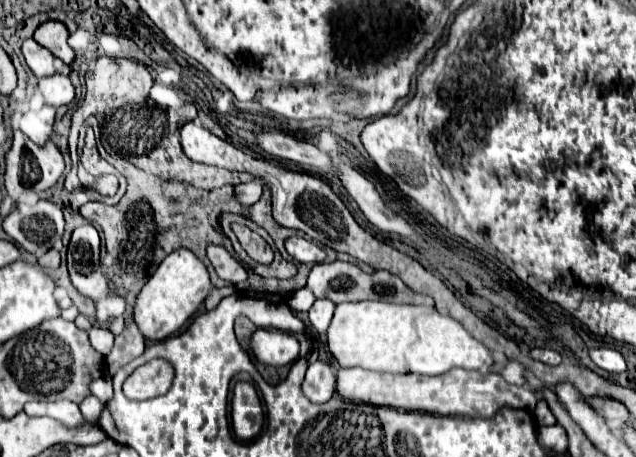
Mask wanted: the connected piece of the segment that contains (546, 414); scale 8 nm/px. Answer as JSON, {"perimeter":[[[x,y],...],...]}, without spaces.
{"perimeter":[[[539,399],[533,415],[535,415],[535,421],[537,421],[539,427],[541,427],[541,425],[555,425],[555,423],[557,423],[557,419],[555,419],[553,411],[549,409],[549,405],[545,403],[545,399]]]}

